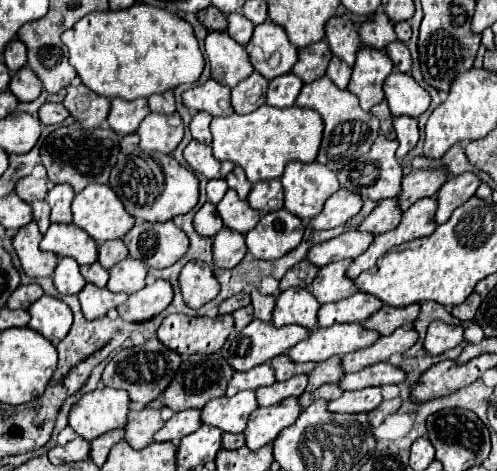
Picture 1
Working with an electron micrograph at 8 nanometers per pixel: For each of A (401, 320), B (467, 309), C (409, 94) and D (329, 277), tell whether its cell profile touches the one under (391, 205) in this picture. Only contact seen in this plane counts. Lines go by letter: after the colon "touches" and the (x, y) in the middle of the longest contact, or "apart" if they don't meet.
A: apart
B: apart
C: apart
D: apart

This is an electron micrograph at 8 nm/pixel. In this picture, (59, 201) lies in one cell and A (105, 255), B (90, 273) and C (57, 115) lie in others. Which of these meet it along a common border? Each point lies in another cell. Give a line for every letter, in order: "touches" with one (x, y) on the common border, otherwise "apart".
A: apart
B: apart
C: apart

